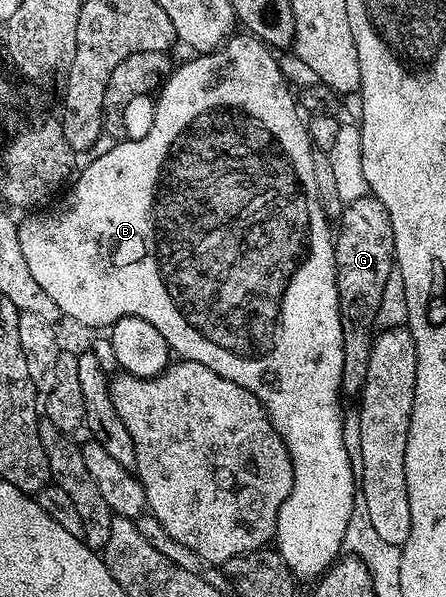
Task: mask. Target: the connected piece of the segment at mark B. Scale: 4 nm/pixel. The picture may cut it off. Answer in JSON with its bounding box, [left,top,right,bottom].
[18,34,357,581]

